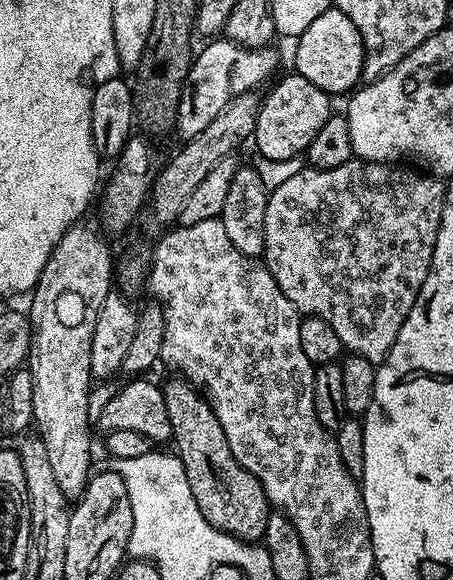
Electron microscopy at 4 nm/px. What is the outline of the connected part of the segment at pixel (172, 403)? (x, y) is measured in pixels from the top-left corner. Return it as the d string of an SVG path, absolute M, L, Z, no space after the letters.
M175 380L163 386L164 398L166 409L170 411L174 453L186 471L198 511L202 511L215 529L245 543L259 542L270 514L270 502L262 483L234 459L234 451L230 451L230 443L226 443L226 435L207 400L187 380Z

